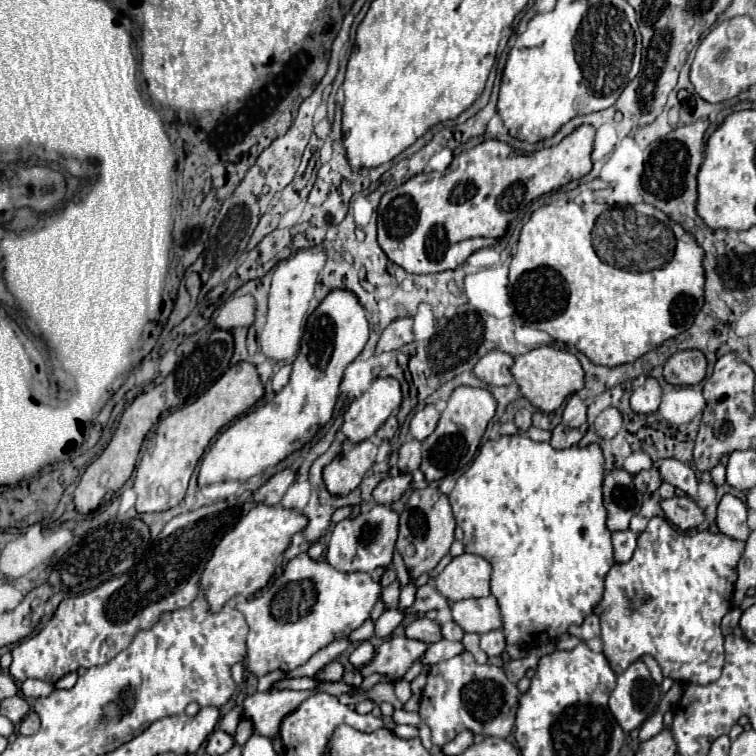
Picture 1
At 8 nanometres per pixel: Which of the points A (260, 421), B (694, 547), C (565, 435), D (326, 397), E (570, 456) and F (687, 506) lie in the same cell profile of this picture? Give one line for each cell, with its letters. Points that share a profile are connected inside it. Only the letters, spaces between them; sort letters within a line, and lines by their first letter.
A D
B
C
E
F

